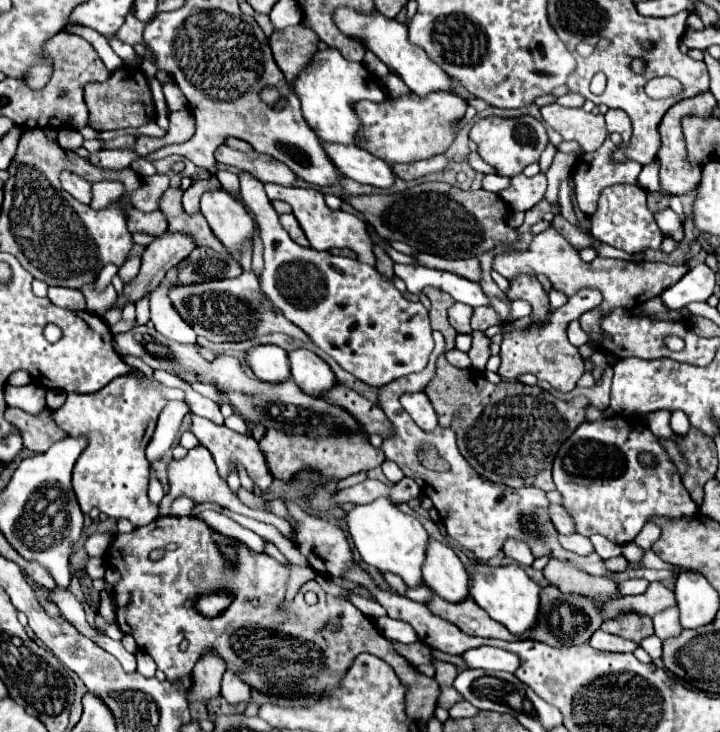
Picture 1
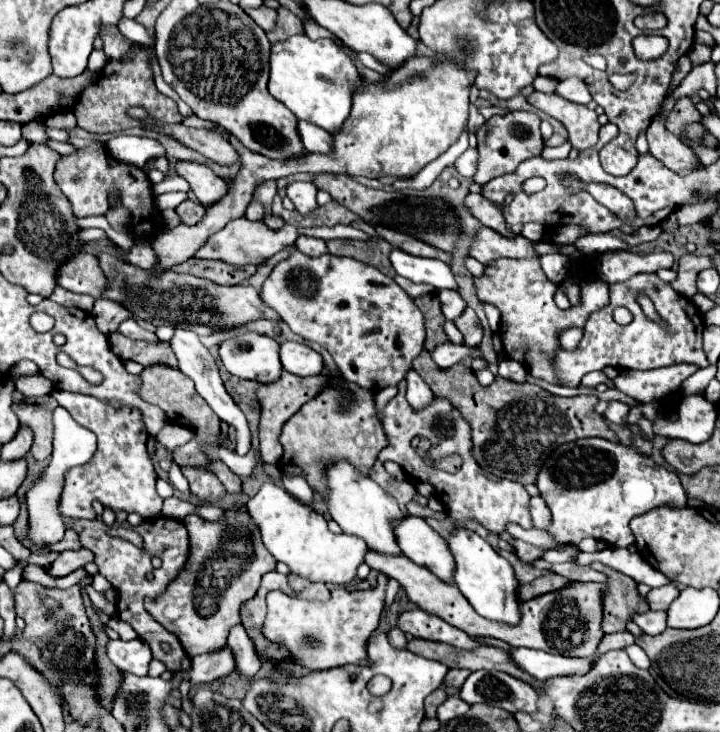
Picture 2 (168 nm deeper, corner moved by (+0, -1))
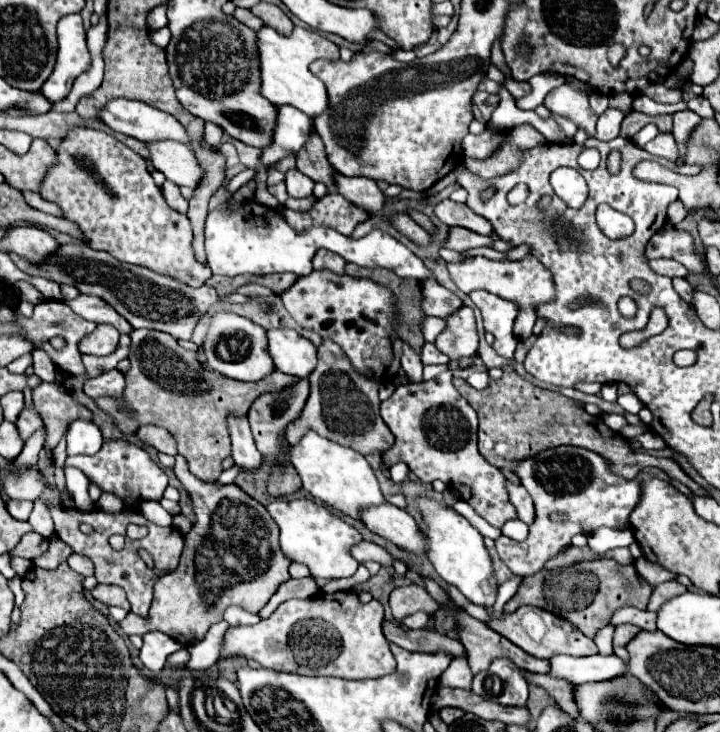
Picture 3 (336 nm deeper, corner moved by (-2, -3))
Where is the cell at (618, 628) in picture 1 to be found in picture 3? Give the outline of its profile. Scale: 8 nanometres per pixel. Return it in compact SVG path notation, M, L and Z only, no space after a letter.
M598 558L558 570L542 570L534 576L524 578L516 594L506 602L504 612L514 612L524 604L538 606L570 620L582 634L594 638L596 632L610 622L614 610L624 606L646 608L650 594L652 588L644 580L640 580L634 566L620 566L610 558Z

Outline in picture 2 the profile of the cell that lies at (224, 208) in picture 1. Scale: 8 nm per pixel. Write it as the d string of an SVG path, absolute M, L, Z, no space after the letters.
M178 160L176 162L176 174L182 176L188 184L190 184L190 190L196 194L196 198L208 206L212 204L212 200L216 200L216 196L224 196L224 188L226 188L226 180L222 180L214 170L210 170L204 162L190 162L190 160Z

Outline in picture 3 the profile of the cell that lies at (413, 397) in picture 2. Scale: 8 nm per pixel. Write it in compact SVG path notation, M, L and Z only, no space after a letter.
M404 344L404 354L402 354L402 370L412 378L414 384L420 384L422 382L422 360L418 358L418 354L408 346Z

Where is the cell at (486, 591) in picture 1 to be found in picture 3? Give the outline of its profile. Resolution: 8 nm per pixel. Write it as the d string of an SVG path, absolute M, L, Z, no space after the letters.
M420 498L418 500L420 512L426 520L426 536L428 536L428 546L426 546L426 556L434 564L436 572L440 578L452 586L456 586L472 604L492 608L496 602L496 592L498 592L498 580L494 574L494 564L488 548L484 546L484 538L480 532L460 514L456 514L448 506L440 506L434 500Z

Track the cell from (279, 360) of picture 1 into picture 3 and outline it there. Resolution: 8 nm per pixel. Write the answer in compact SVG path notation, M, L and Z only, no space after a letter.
M232 312L214 314L208 336L204 340L204 356L214 370L242 382L254 382L274 372L274 362L270 360L268 342L266 342L266 330Z

